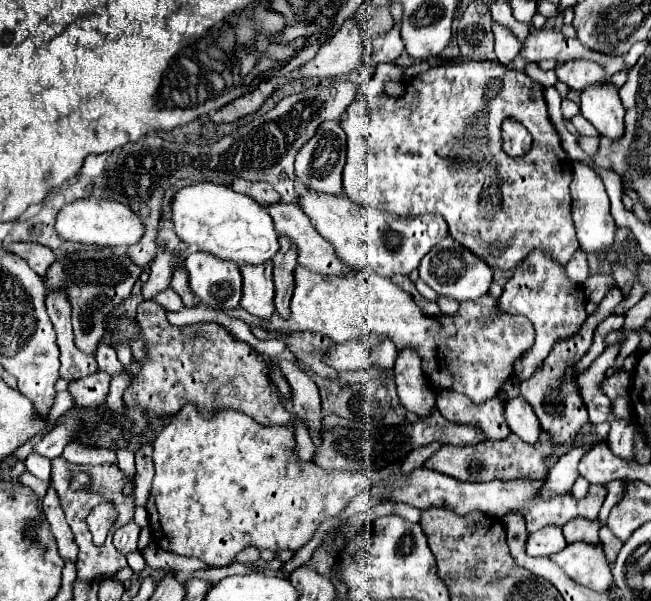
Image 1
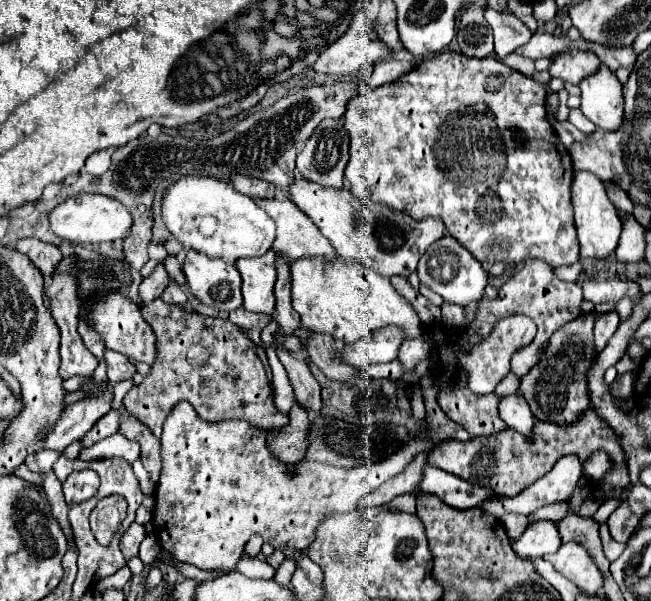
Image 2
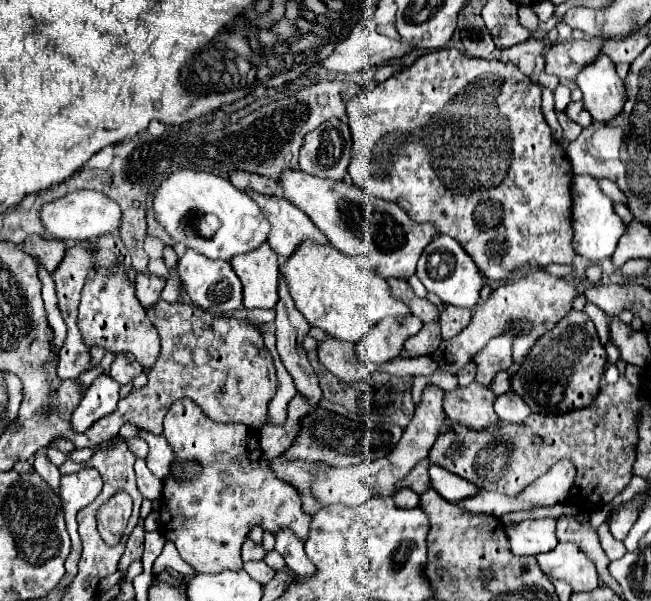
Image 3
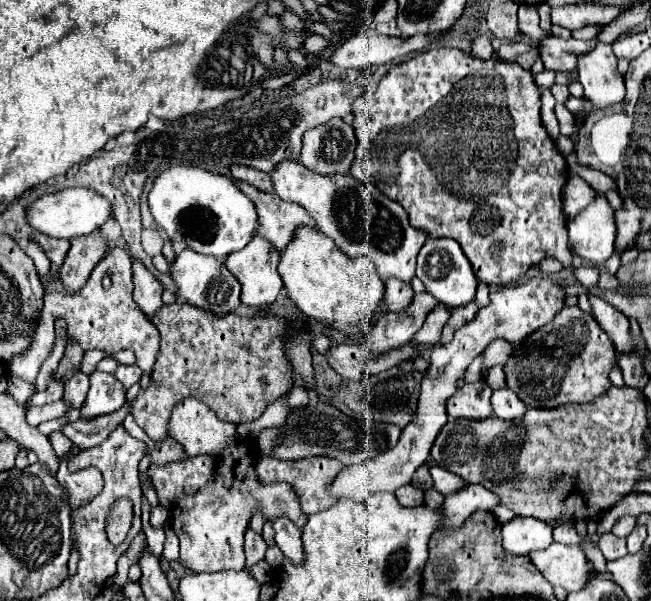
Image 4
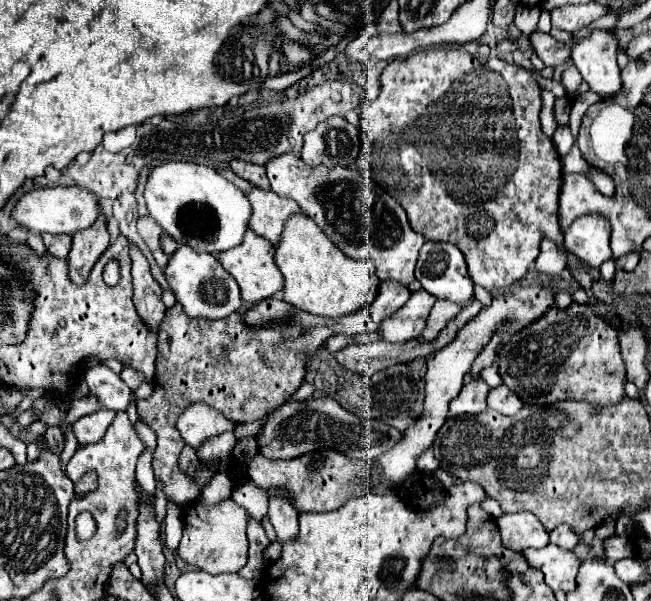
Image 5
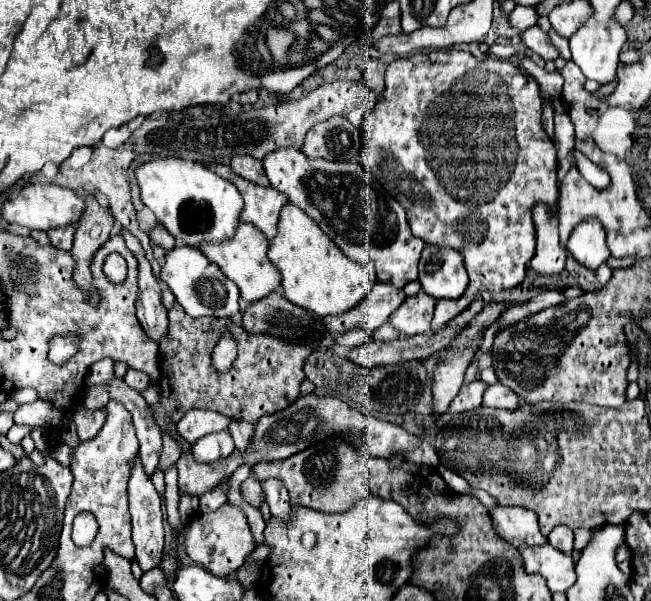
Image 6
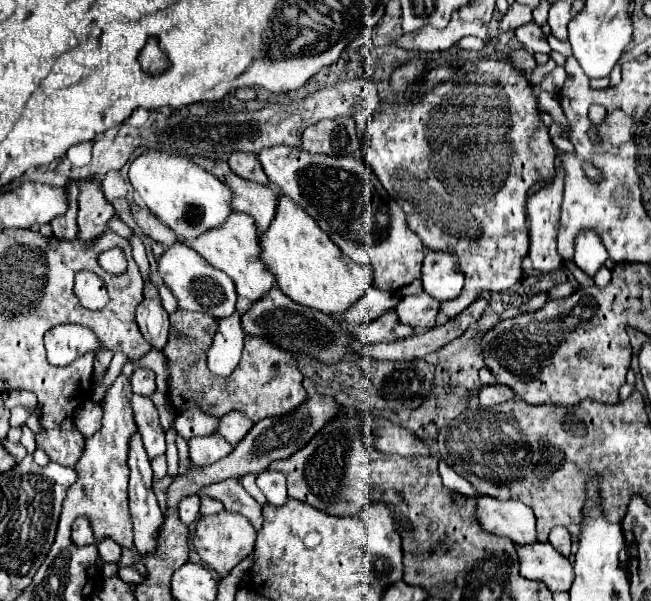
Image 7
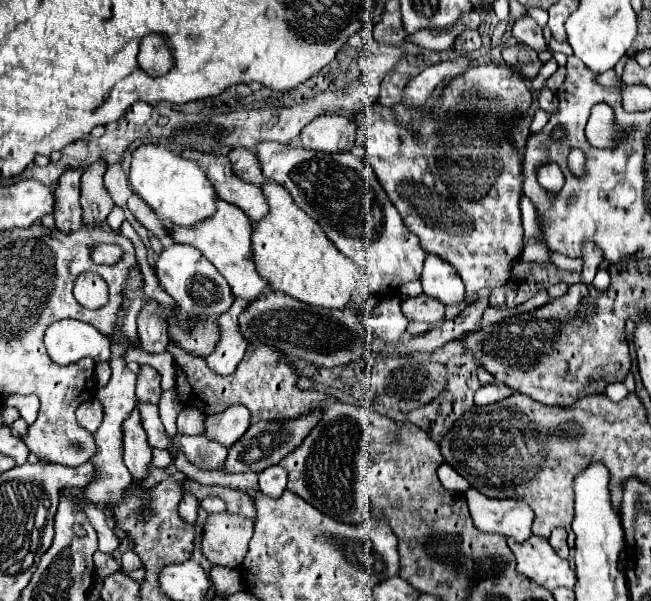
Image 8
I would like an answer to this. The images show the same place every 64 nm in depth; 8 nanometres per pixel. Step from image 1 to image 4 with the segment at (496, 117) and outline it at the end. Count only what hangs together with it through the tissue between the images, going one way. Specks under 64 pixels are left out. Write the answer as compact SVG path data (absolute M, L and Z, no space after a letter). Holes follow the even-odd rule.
M444 46L442 48L430 48L426 52L416 54L410 60L402 62L402 64L394 64L380 80L376 92L372 92L372 94L364 92L354 102L352 110L356 116L354 130L358 136L358 152L356 152L356 160L350 168L350 174L362 182L374 182L388 198L404 204L404 210L408 212L410 224L414 228L422 228L432 238L458 240L458 244L464 248L464 254L468 256L468 260L472 264L472 270L474 270L478 282L484 282L488 286L508 286L508 284L516 282L518 278L522 278L530 266L540 264L540 260L544 256L552 256L552 258L560 260L566 268L572 266L572 254L570 254L568 244L566 244L566 220L564 220L562 204L560 204L564 180L568 178L568 168L566 168L564 156L558 152L554 140L548 136L546 128L542 126L540 90L538 90L530 70L518 66L516 62L506 62L506 60L500 60L494 56L488 60L480 60L476 56L464 54L458 48L444 48ZM386 130L402 130L402 142L392 144L388 140L390 136L384 136L384 134L388 134Z

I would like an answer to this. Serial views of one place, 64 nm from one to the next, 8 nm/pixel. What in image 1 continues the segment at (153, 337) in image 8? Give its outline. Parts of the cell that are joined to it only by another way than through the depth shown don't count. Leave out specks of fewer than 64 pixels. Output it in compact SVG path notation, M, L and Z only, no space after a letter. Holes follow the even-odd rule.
M170 252L158 254L152 264L150 264L150 278L148 282L142 286L142 296L144 300L152 300L158 292L162 292L164 288L170 286L172 280L172 272L176 268L176 256Z

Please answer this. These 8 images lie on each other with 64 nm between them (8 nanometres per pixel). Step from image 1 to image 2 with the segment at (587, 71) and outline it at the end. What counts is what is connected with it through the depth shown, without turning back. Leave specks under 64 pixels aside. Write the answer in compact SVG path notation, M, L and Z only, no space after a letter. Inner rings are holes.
M572 48L568 52L560 52L560 54L552 56L548 72L550 72L550 76L578 84L584 76L594 72L598 68L598 64L600 64L600 60L594 52Z

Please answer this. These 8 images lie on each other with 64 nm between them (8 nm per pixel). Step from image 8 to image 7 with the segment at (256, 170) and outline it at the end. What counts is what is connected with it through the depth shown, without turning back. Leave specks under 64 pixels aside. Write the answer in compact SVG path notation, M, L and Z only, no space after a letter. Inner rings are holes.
M234 152L228 160L234 174L238 174L244 180L252 180L258 184L268 184L268 178L262 170L262 164L256 154L252 152Z

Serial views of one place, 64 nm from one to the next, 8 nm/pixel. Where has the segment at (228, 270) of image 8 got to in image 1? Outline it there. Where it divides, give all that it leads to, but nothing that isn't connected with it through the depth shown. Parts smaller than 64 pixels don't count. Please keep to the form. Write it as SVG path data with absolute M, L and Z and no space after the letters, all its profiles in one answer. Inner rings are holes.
M272 262L244 264L240 266L244 286L240 306L264 320L270 320L274 312L274 280Z

